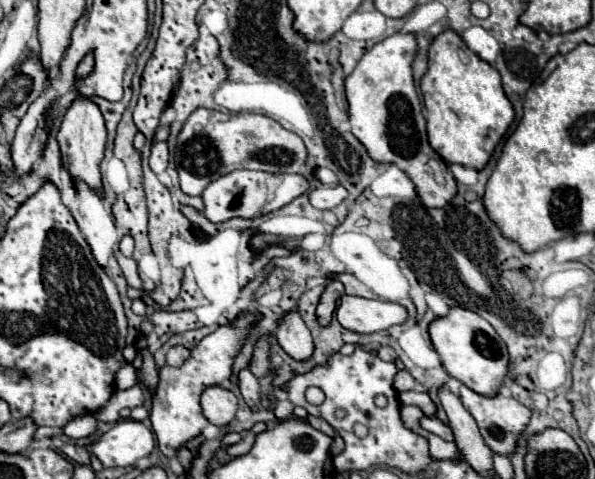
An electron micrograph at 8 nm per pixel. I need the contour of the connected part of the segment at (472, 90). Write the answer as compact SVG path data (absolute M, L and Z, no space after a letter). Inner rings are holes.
M444 31L430 45L428 71L420 83L428 111L428 143L444 163L484 169L496 145L514 121L514 107L504 95L500 73L482 59L476 59L454 31Z

